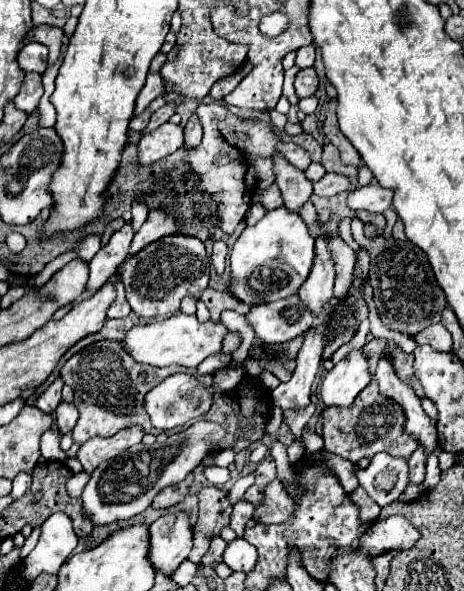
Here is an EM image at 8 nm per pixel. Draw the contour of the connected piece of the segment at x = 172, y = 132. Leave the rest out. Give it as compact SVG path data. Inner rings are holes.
M165 122L153 132L147 132L139 140L139 162L141 164L153 164L175 150L179 150L185 144L183 140L183 128L171 122Z

